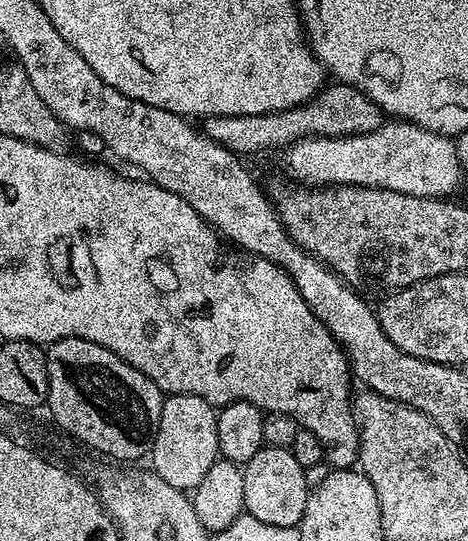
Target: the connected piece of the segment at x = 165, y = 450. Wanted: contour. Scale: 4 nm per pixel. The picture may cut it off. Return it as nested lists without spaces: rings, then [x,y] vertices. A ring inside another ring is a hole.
[[[166,395],[162,400],[160,425],[154,434],[153,444],[148,452],[152,469],[168,485],[187,493],[193,492],[204,473],[212,469],[219,459],[218,453],[218,411],[204,397],[195,395]]]

